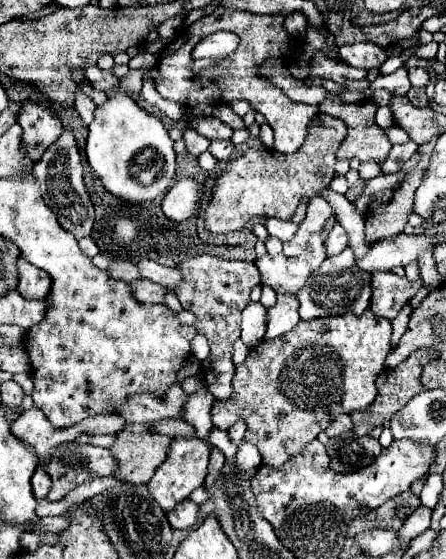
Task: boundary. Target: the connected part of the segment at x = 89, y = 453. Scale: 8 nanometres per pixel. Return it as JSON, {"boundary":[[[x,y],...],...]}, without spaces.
{"boundary":[[[66,443],[54,451],[50,465],[42,465],[42,469],[46,469],[52,479],[48,499],[60,501],[68,491],[84,481],[114,475],[118,471],[118,461],[110,449]]]}

